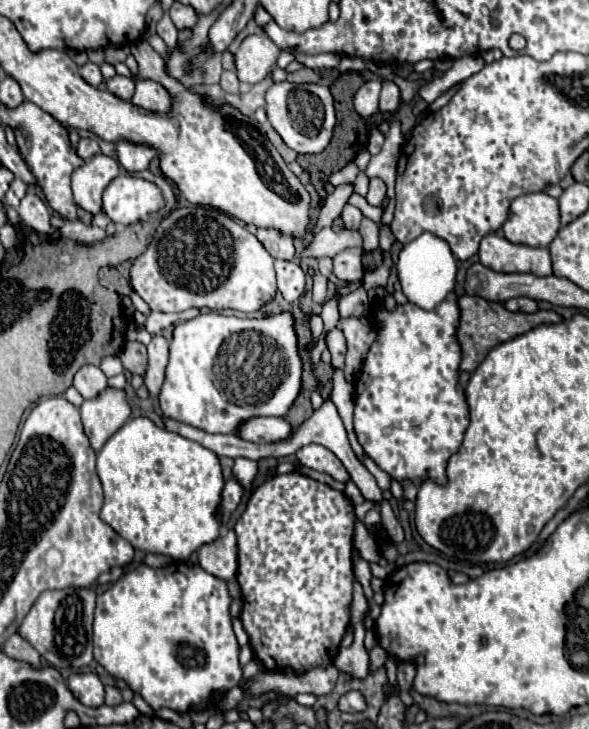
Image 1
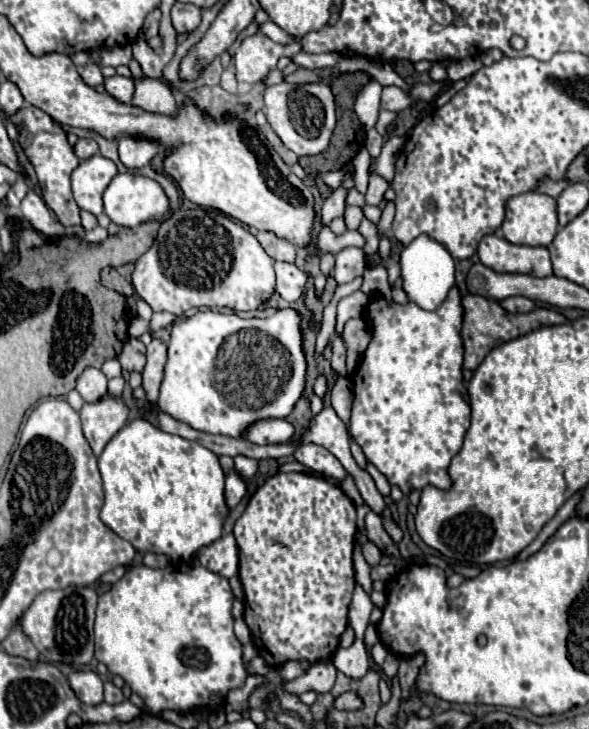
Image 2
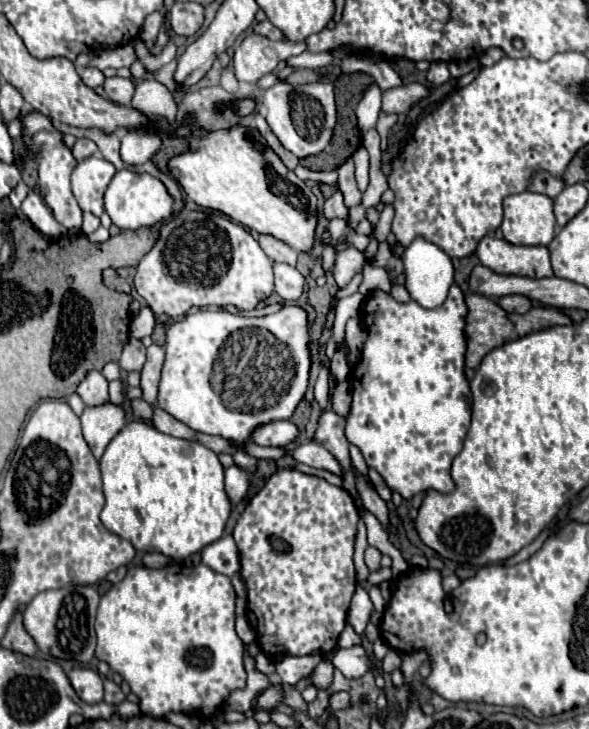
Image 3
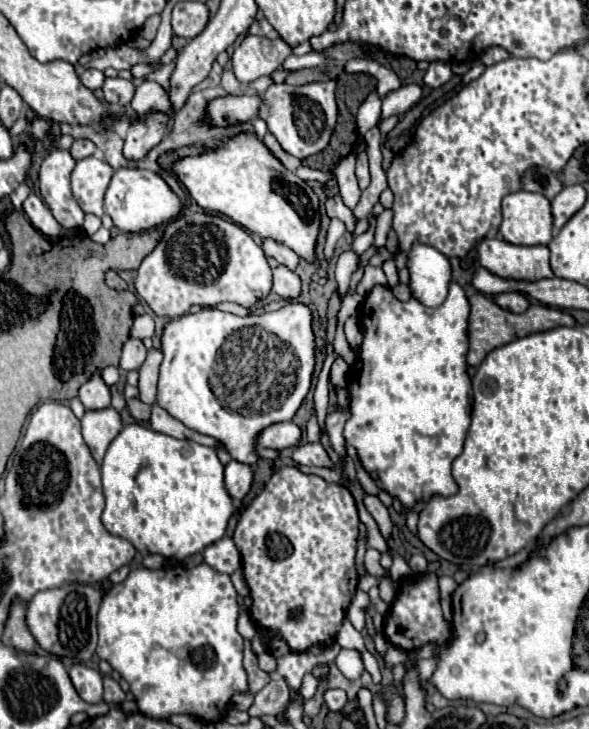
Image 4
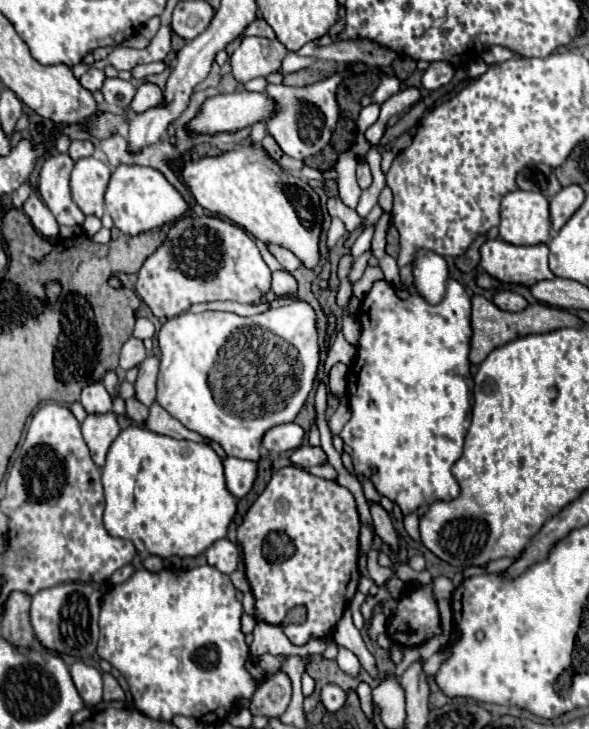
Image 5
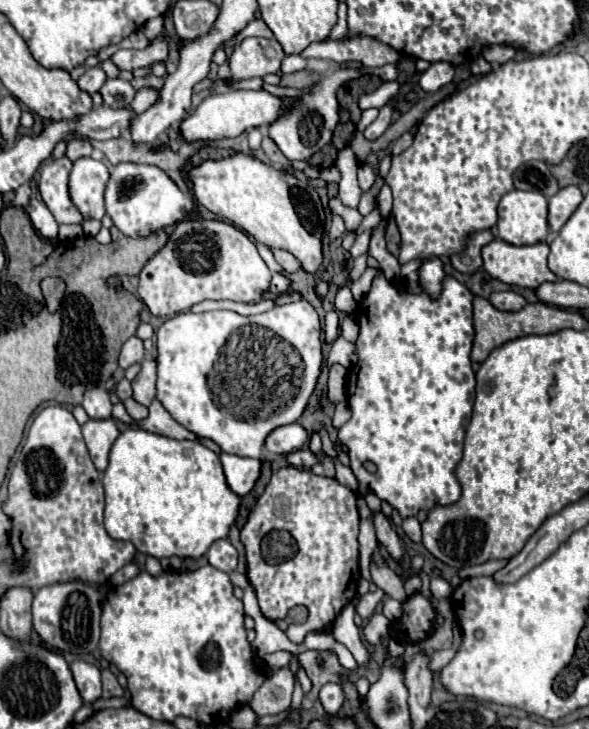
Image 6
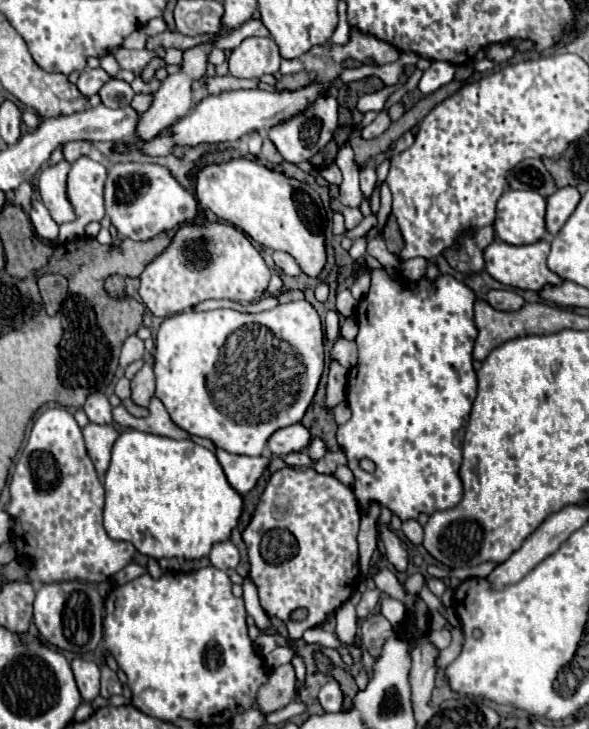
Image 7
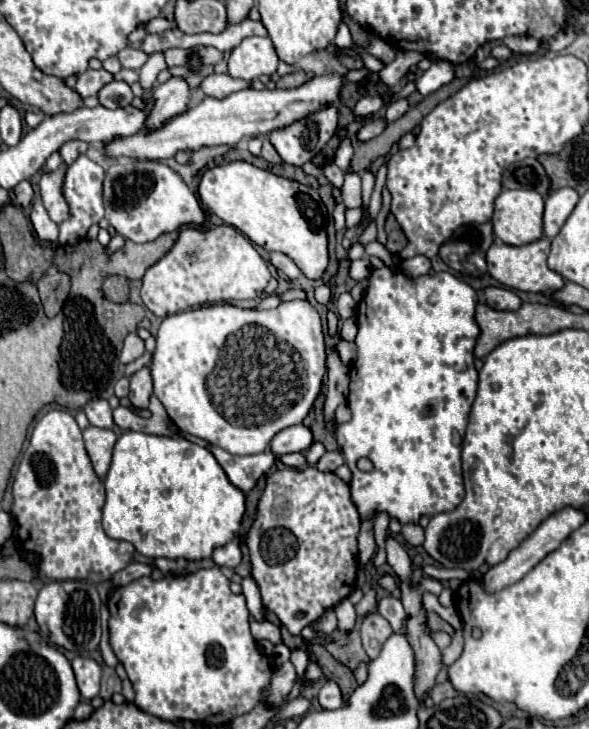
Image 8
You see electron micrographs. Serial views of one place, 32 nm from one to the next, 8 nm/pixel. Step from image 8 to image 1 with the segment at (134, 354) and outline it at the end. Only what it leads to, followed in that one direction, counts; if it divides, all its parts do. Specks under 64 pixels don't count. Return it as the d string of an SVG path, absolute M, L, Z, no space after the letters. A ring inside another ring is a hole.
M126 342L122 352L120 352L120 362L126 370L132 374L144 376L146 366L148 366L148 356L146 356L146 346L140 342Z

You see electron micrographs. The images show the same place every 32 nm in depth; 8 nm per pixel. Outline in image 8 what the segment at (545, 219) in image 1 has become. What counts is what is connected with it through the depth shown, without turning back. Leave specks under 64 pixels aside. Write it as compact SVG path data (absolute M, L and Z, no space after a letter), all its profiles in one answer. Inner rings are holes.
M504 190L496 198L492 226L504 244L522 246L544 236L544 198L534 190Z

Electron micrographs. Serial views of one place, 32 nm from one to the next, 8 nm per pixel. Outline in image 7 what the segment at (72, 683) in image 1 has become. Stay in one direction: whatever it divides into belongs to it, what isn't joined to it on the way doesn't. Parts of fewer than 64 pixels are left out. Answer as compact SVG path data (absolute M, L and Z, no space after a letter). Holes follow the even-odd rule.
M76 658L72 660L72 672L82 698L86 702L92 702L100 694L100 668L94 662Z

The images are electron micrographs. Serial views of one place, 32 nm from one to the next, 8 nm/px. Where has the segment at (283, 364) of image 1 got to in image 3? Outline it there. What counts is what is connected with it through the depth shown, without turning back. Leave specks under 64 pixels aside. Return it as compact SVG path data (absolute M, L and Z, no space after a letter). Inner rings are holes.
M284 306L276 314L262 316L262 318L244 318L244 316L222 312L222 310L200 310L200 312L192 314L192 316L184 316L182 320L172 322L168 326L168 332L166 332L166 344L164 344L166 362L164 362L164 368L162 368L158 406L162 410L166 410L170 416L174 416L176 420L180 420L186 426L190 426L192 430L196 430L196 432L216 434L216 436L228 438L228 440L232 440L236 444L246 444L256 426L272 422L272 420L288 420L292 416L292 412L296 410L298 402L304 398L304 392L308 388L308 370L310 370L308 340L310 340L308 338L308 318L306 318L306 312L302 308L298 308L298 306Z

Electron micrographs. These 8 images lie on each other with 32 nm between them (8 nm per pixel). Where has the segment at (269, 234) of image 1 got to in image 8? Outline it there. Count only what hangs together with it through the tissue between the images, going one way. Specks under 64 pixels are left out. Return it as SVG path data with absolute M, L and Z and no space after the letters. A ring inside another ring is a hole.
M272 252L272 254L270 254L270 262L272 262L272 266L274 266L278 272L286 274L288 278L298 278L298 276L302 274L300 268L294 264L294 260L292 260L290 256L282 254L282 252Z

